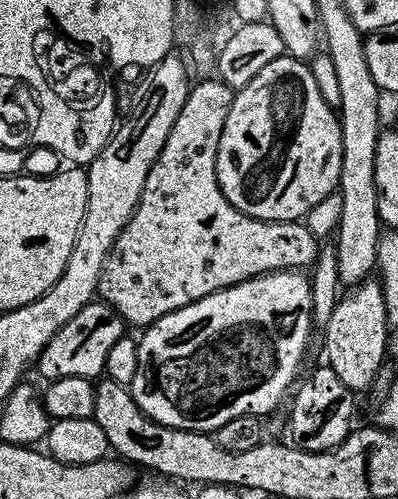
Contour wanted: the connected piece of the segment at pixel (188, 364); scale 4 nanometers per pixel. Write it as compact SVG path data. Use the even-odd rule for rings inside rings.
M302 270L270 271L267 275L258 275L256 279L247 279L232 287L221 289L212 295L201 297L165 317L161 317L156 323L151 324L138 336L137 342L137 373L133 373L133 381L130 383L131 396L137 401L140 409L153 421L157 421L166 427L173 429L185 429L186 431L201 431L213 433L225 421L233 421L233 417L241 417L245 413L253 413L260 417L267 414L283 399L283 394L292 390L297 376L300 374L299 366L303 363L303 354L307 351L307 342L313 332L313 316L311 314L311 281Z

